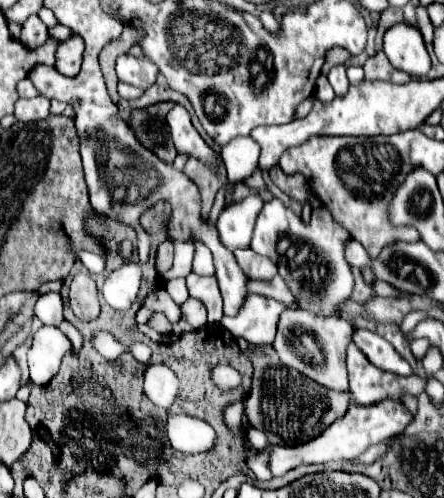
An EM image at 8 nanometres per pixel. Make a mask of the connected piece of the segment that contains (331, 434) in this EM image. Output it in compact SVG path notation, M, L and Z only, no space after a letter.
M351 400L343 418L335 420L329 428L323 430L317 438L297 444L297 446L271 446L269 444L269 470L273 476L283 476L287 470L299 464L315 464L315 462L331 462L343 458L355 458L365 452L365 448L375 446L395 434L401 434L413 422L413 414L405 408L405 404L397 400L383 400L383 404L371 404L371 408L363 408Z

